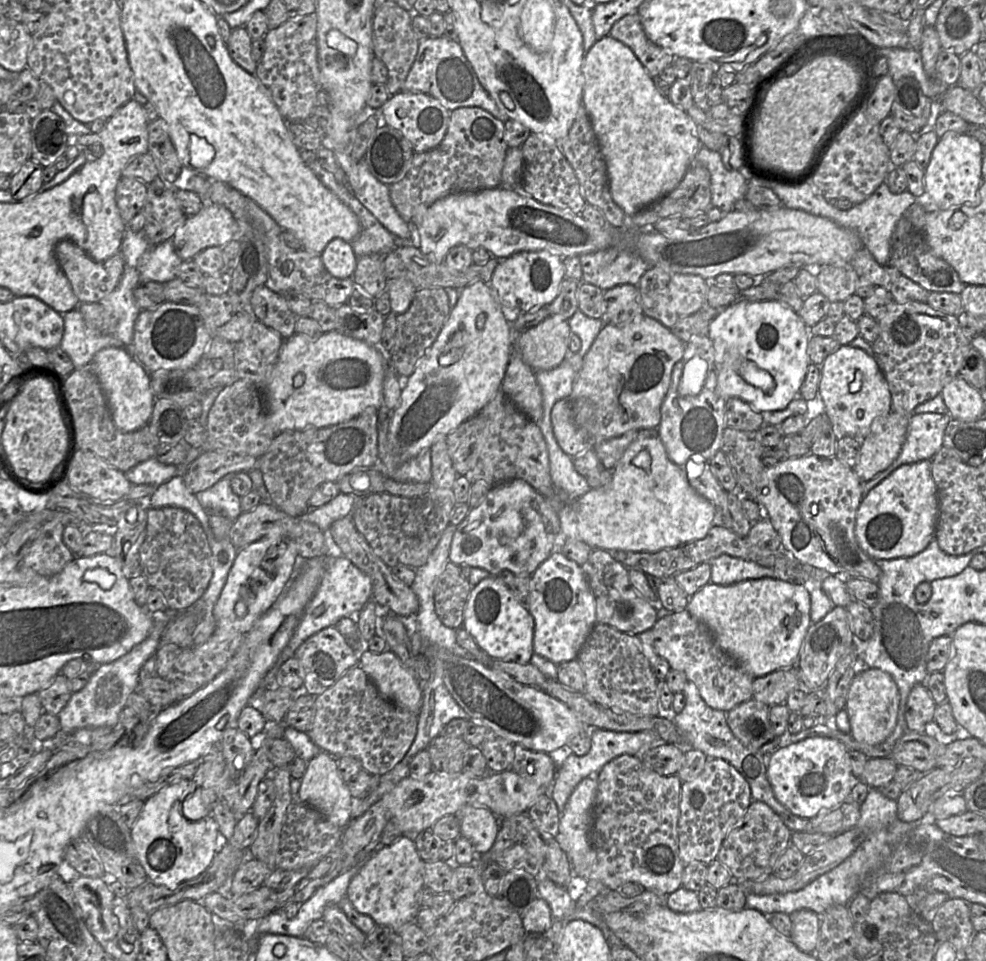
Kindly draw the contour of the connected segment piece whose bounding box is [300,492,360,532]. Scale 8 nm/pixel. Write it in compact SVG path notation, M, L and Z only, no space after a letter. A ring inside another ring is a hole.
M340 492L329 502L309 509L304 516L300 517L304 517L307 521L317 525L322 531L327 532L336 520L351 515L358 499L360 498Z

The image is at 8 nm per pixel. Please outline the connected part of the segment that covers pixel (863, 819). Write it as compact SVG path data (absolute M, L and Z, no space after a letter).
M877 788L869 789L860 812L855 827L863 831L864 839L848 858L798 891L771 895L747 894L746 907L756 909L766 916L776 912L790 915L802 909L821 915L830 906L848 905L852 897L860 892L863 881L884 863L894 844L916 824L901 821L897 815L897 800L884 796Z

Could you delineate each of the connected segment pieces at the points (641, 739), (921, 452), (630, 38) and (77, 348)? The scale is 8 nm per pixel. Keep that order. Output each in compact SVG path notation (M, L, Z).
M590 728L591 748L587 754L577 756L565 749L565 757L561 757L554 781L549 789L549 796L555 801L558 811L561 813L575 787L581 780L589 776L595 776L609 761L621 756L631 755L641 758L644 750L651 747L666 744L659 734L652 730L637 732L613 731L600 728Z
M932 412L912 414L899 455L888 468L864 483L862 496L865 497L898 467L932 459L943 446L945 429L951 419L953 418L950 414Z
M637 13L628 14L615 22L609 36L627 45L651 77L660 76L674 62L673 54L647 37Z
M78 309L63 314L64 332L59 346L70 356L75 369L91 363L94 355L108 347L121 348L129 353L129 347L113 335L103 335L97 330L88 327Z

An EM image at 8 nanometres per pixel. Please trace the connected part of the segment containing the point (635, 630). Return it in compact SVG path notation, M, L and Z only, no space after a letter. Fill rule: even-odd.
M593 549L588 560L581 565L596 600L596 619L617 630L639 635L651 630L657 619L657 610L641 597L629 578L629 569L617 561L613 554L603 549Z

